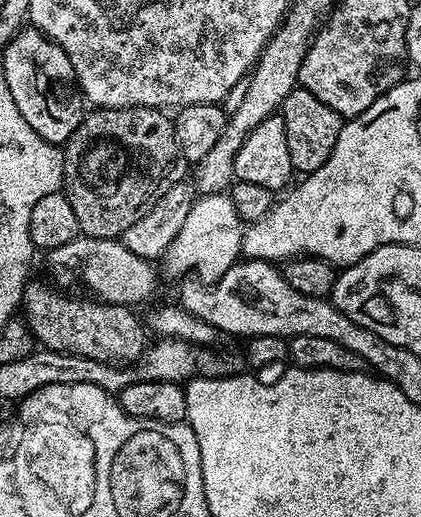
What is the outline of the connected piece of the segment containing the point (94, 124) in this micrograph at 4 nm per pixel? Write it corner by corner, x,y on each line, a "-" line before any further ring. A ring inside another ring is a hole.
101,107
84,114
83,120
79,122
79,127
71,134
70,139
67,140
61,151
63,157
63,185
61,191
62,194
66,195
69,205
73,205
73,213
77,213
80,232
86,238
119,239
125,233
125,229
129,229
129,225
137,225
137,221
141,221
141,217
145,217
145,213
149,213
154,209
157,201
161,201
161,197
165,197
165,193
169,193
169,189
173,189
173,185
184,182
186,175
183,174
186,171
188,174
189,164
183,158
181,149
177,145
174,122
170,118
166,119
163,115
166,114
154,107
122,107
121,109

